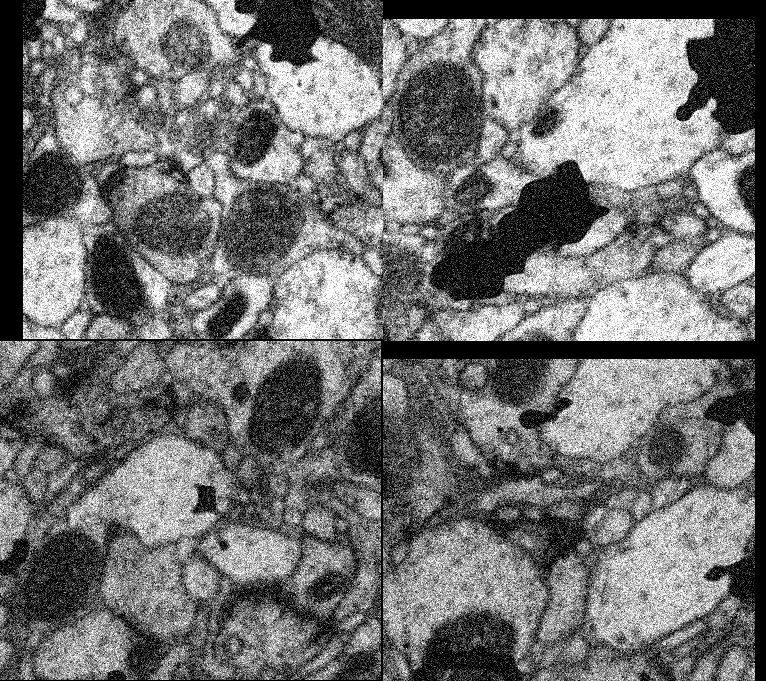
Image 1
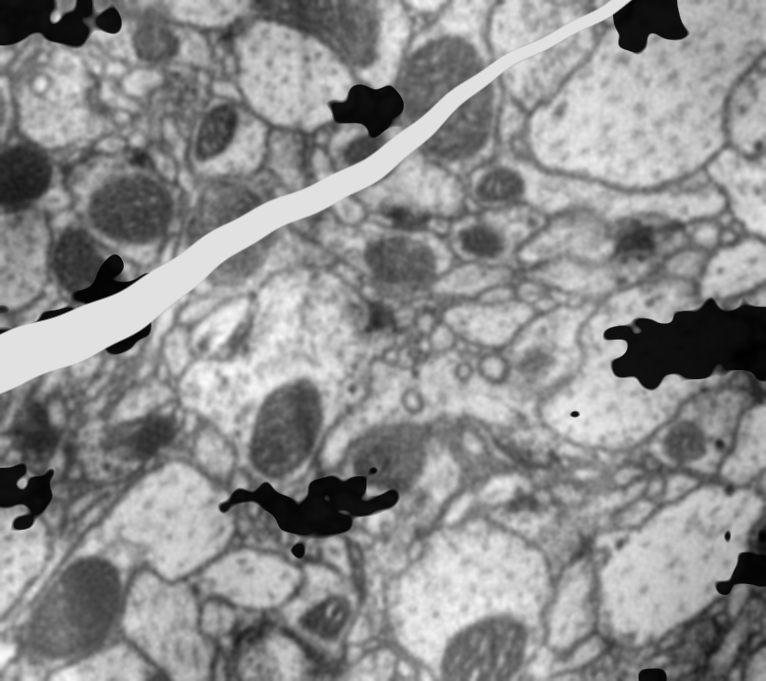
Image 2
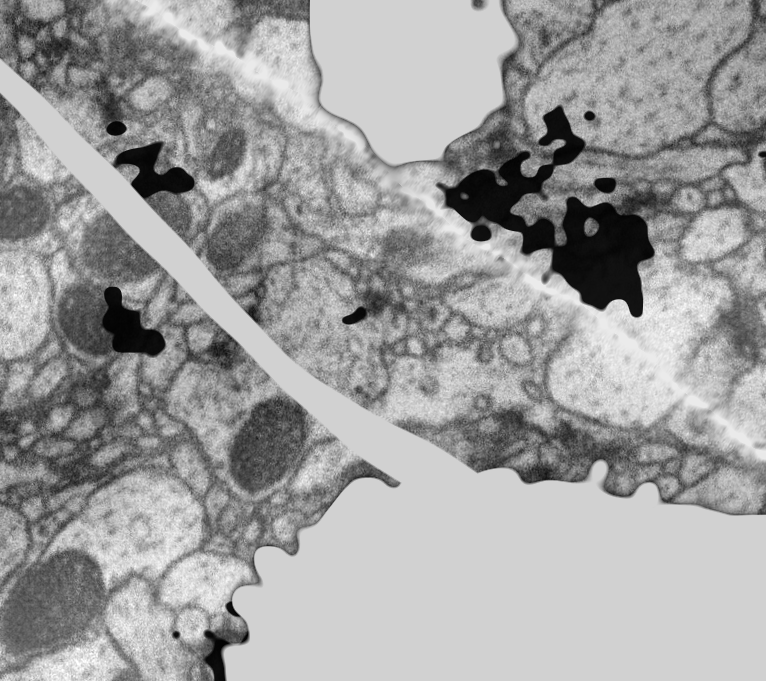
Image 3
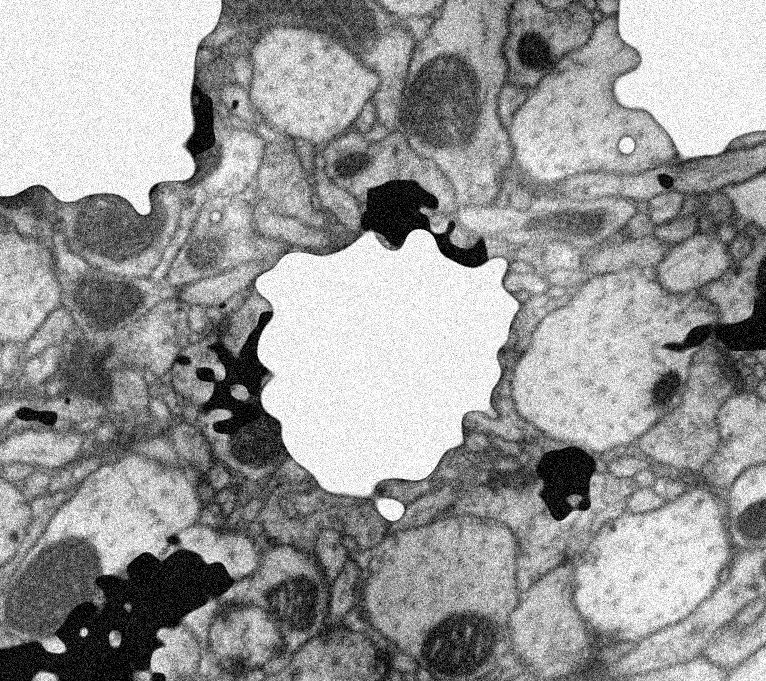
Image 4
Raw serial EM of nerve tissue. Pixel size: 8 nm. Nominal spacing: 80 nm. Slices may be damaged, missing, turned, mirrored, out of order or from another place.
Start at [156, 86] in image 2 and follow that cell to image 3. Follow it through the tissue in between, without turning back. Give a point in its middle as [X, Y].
[156, 90]

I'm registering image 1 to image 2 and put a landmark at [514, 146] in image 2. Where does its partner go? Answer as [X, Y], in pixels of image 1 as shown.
[497, 156]

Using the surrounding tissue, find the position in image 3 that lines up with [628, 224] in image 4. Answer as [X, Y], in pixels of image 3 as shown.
[631, 204]

